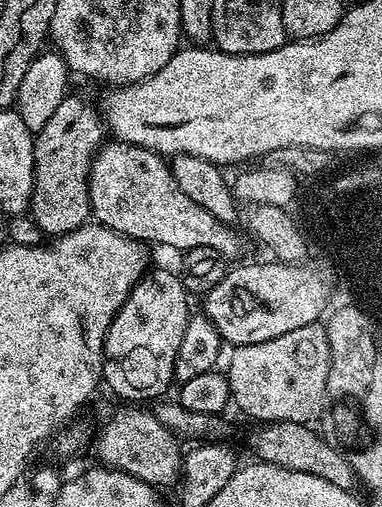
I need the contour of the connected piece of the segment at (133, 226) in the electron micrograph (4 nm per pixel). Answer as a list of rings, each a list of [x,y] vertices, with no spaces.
[[[111,141],[104,144],[95,154],[91,163],[89,195],[92,218],[103,227],[113,229],[119,235],[128,236],[149,245],[165,245],[182,253],[190,248],[216,249],[228,259],[237,253],[239,239],[230,224],[217,221],[208,210],[202,209],[195,201],[190,200],[176,178],[173,177],[170,164],[155,151],[131,143]]]

